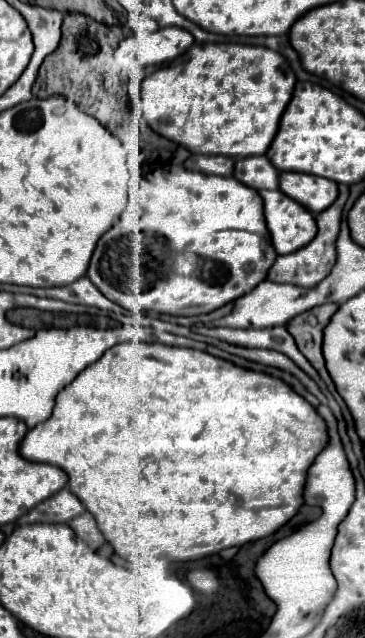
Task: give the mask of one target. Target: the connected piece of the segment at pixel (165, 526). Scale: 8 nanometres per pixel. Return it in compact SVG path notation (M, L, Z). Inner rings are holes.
M130 341L114 345L110 351L106 351L106 355L102 355L102 359L98 359L98 363L86 367L86 371L82 371L74 383L62 389L62 393L56 397L54 415L30 429L22 445L22 455L26 459L58 465L68 473L70 491L82 499L86 509L96 517L100 531L120 557L146 553L152 557L166 557L170 561L194 561L220 553L226 547L240 547L250 541L268 537L298 513L300 505L304 503L306 471L318 457L318 451L326 449L326 421L304 397L300 397L288 383L274 375L250 371L196 349Z

